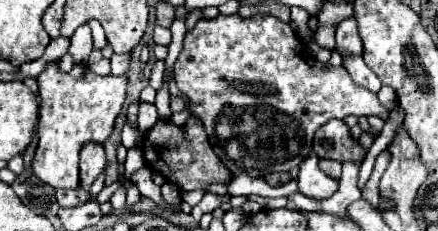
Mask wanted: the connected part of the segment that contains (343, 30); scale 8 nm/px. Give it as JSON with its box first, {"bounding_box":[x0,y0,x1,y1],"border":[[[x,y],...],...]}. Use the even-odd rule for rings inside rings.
{"bounding_box":[337,18,363,58],"border":[[[353,18],[343,20],[337,26],[337,52],[347,58],[347,56],[361,56],[363,54],[363,46],[361,46],[361,38],[357,34],[357,24]]]}

